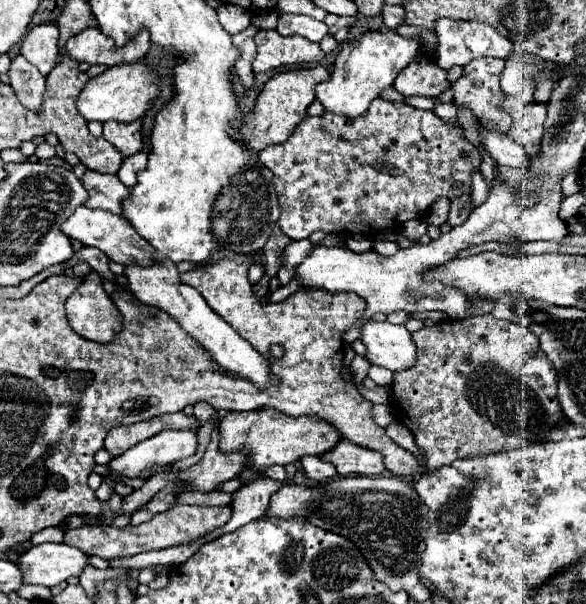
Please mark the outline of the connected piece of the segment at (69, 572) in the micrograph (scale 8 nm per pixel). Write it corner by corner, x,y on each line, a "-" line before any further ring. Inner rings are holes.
67,544
31,546
17,562
23,572
23,584
41,584
53,588
71,576
79,576
89,556

